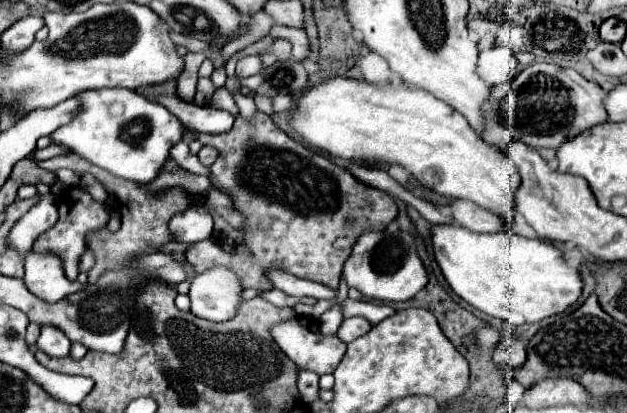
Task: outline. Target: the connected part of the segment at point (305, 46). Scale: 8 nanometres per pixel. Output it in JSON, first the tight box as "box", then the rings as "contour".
{"box":[269,25,311,61],"contour":[[[277,25],[277,27],[271,29],[269,35],[275,37],[275,39],[279,39],[279,37],[281,37],[281,39],[289,39],[289,41],[293,43],[293,57],[295,57],[297,61],[307,59],[309,53],[311,53],[311,49],[309,49],[309,39],[307,39],[307,35],[305,35],[303,29],[291,29],[291,27],[281,27],[281,25]]]}

